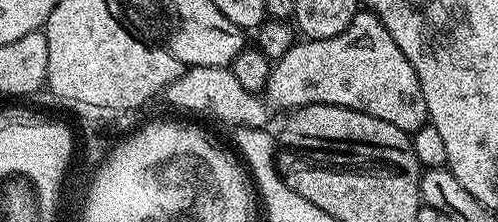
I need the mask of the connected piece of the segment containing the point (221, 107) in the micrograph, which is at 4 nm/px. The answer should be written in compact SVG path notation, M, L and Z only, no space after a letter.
M190 67L187 68L174 82L167 87L164 100L174 109L187 109L190 113L211 113L218 121L227 121L230 127L263 128L267 124L266 109L262 106L261 96L248 91L236 75L232 75L229 67Z

